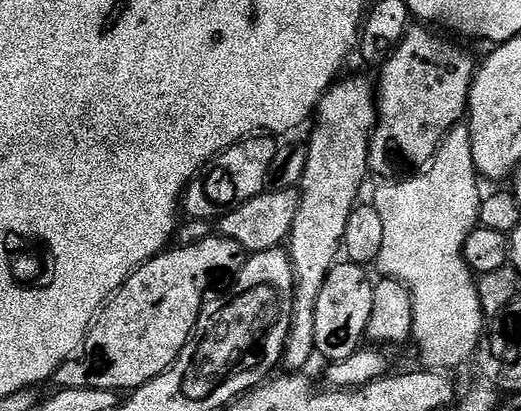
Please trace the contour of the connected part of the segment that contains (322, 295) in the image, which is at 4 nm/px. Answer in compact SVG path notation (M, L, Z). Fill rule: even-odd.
M341 260L329 269L329 274L323 280L323 288L315 300L313 348L320 357L322 354L326 358L326 363L342 362L350 358L356 350L362 349L367 320L371 320L371 296L374 287L374 283L369 282L365 273L367 273L366 267Z

